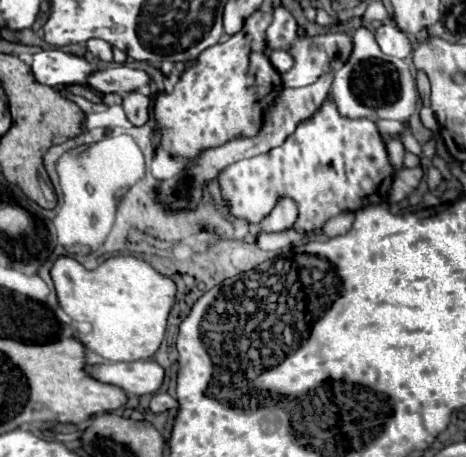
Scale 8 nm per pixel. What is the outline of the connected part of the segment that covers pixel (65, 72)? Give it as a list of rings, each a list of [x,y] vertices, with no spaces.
[[[42,50],[34,54],[32,72],[40,84],[46,86],[68,86],[68,84],[86,84],[92,72],[98,72],[100,66],[88,62],[86,58],[64,54],[62,50]]]

